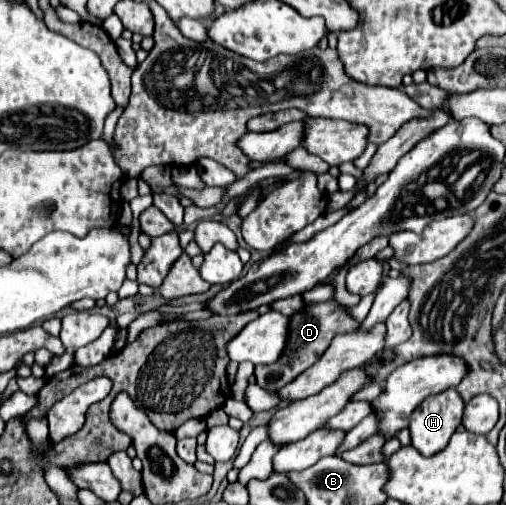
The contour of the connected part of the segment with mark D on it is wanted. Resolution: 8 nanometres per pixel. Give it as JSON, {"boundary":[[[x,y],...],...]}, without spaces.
{"boundary":[[[333,299],[323,301],[323,303],[303,303],[303,307],[297,309],[289,317],[289,327],[287,327],[289,339],[287,339],[285,351],[279,357],[279,361],[275,361],[271,365],[257,365],[255,367],[257,385],[269,393],[275,393],[283,385],[287,385],[287,381],[295,379],[299,373],[303,373],[307,367],[311,367],[323,355],[323,351],[329,347],[329,343],[335,335],[353,333],[353,329],[357,329],[357,327],[359,327],[359,321],[349,315],[345,305],[341,305]]]}

